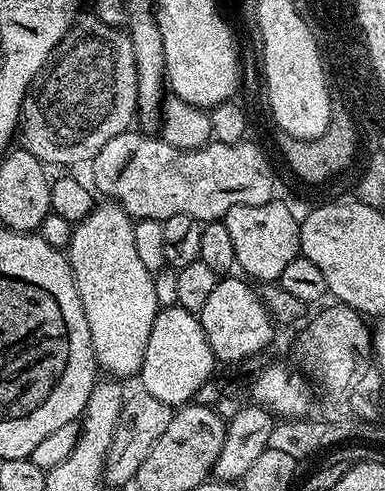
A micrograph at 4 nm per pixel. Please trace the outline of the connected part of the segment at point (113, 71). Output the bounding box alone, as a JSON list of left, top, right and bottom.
[19,16,137,166]

